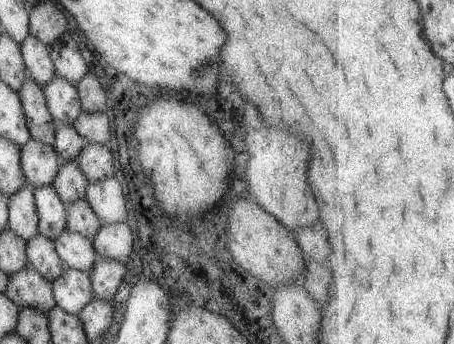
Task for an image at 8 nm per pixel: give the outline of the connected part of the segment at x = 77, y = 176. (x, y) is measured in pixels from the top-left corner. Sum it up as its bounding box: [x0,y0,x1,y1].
[51,161,86,208]

